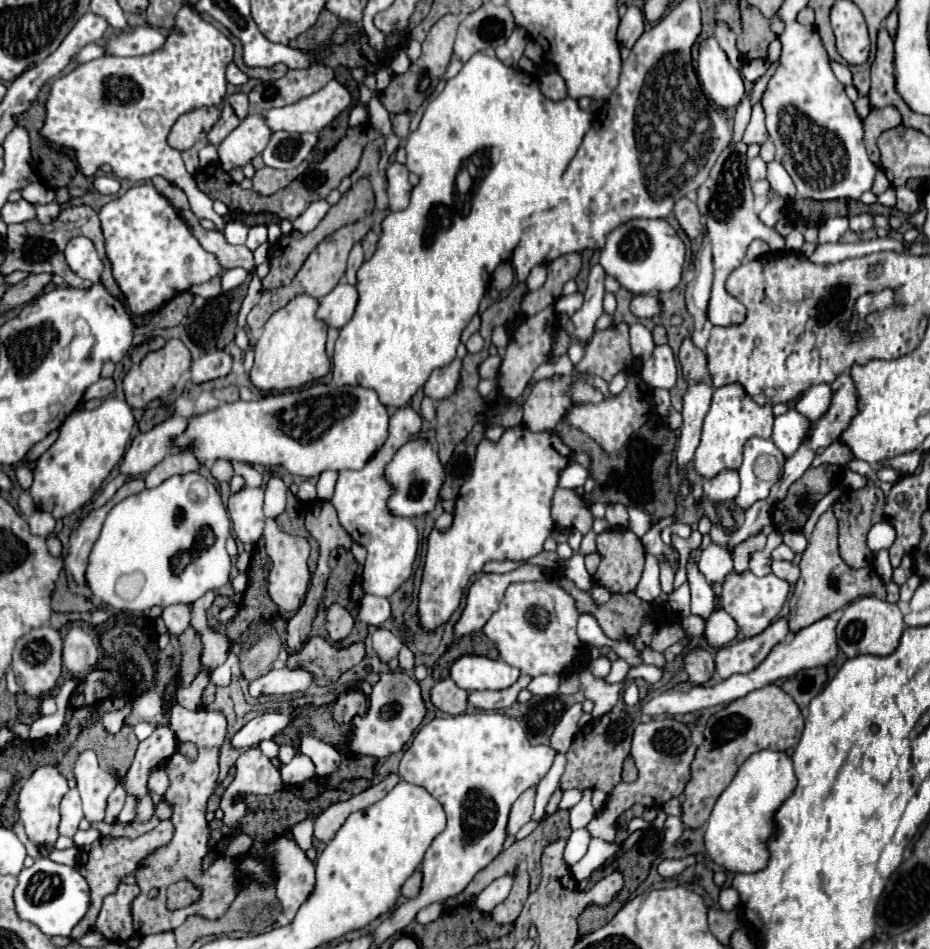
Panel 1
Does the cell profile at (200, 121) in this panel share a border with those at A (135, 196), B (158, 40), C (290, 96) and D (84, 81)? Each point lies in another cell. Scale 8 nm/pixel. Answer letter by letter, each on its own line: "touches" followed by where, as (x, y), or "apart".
A: apart
B: apart
C: apart
D: touches (177, 119)

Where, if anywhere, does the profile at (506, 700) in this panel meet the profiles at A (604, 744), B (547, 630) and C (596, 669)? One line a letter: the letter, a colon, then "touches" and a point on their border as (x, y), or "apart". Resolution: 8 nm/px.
A: apart
B: touches (527, 674)
C: apart

